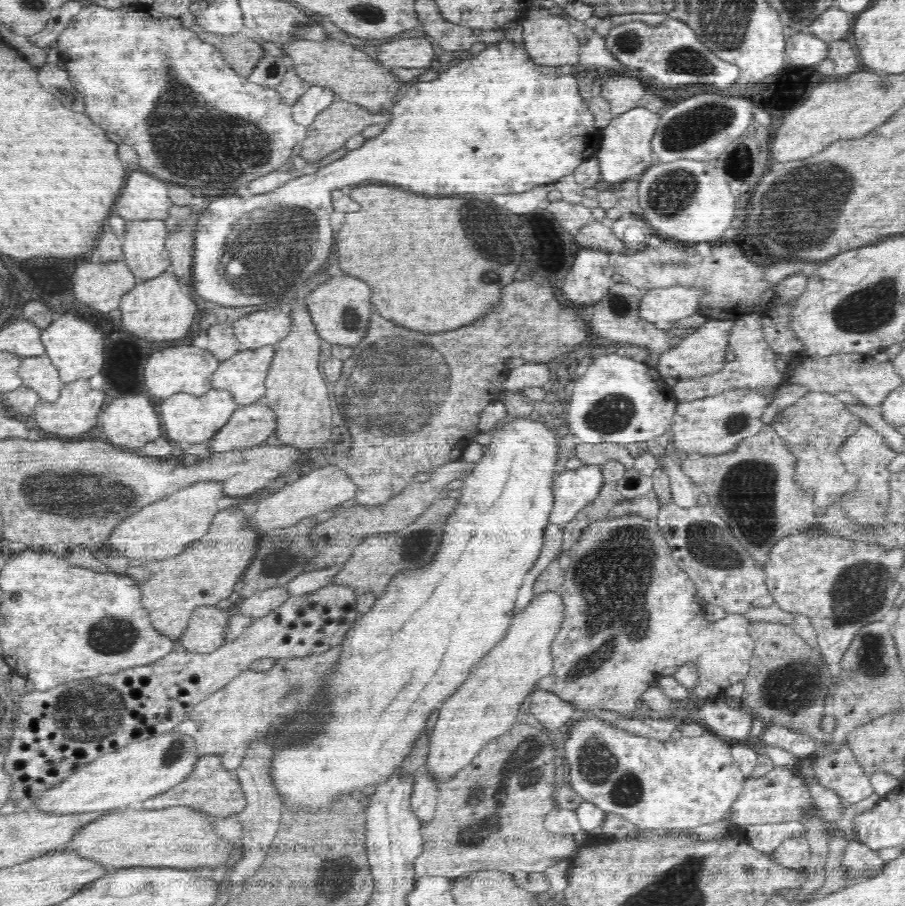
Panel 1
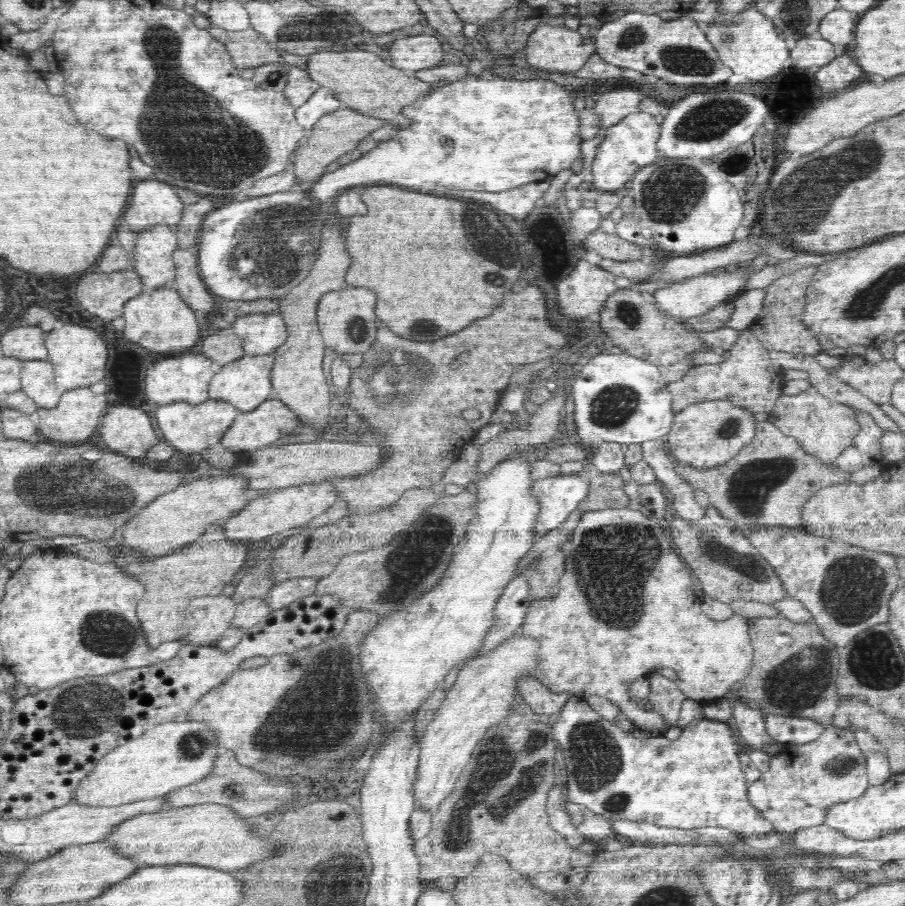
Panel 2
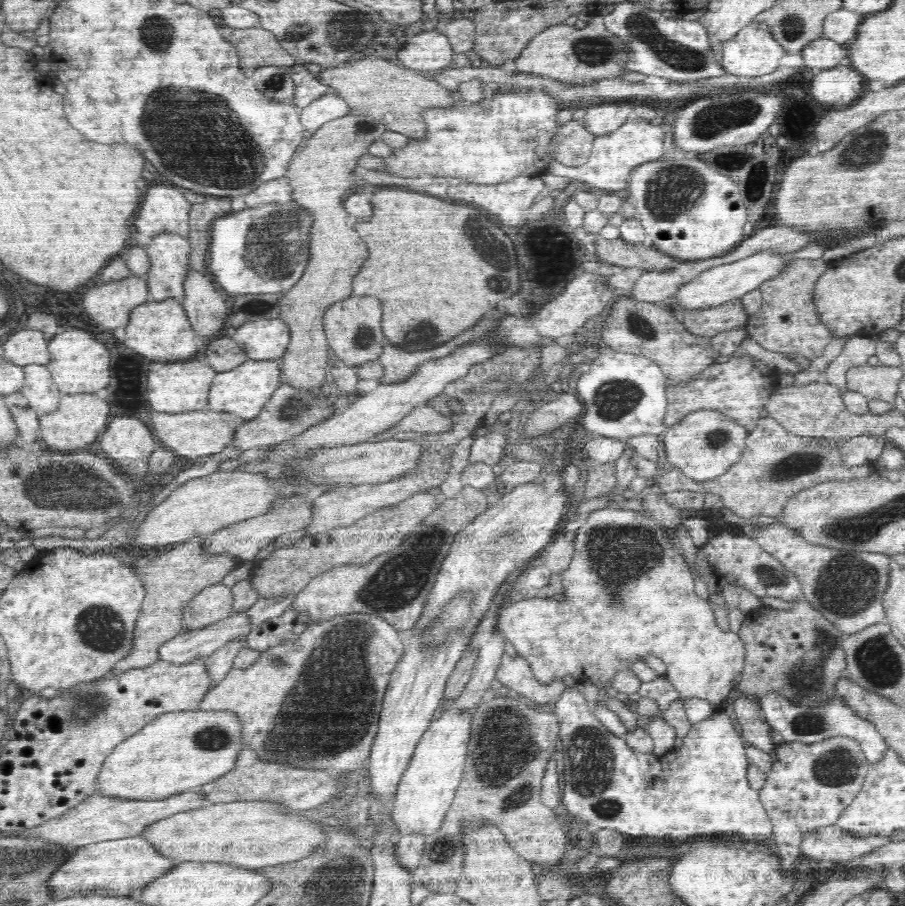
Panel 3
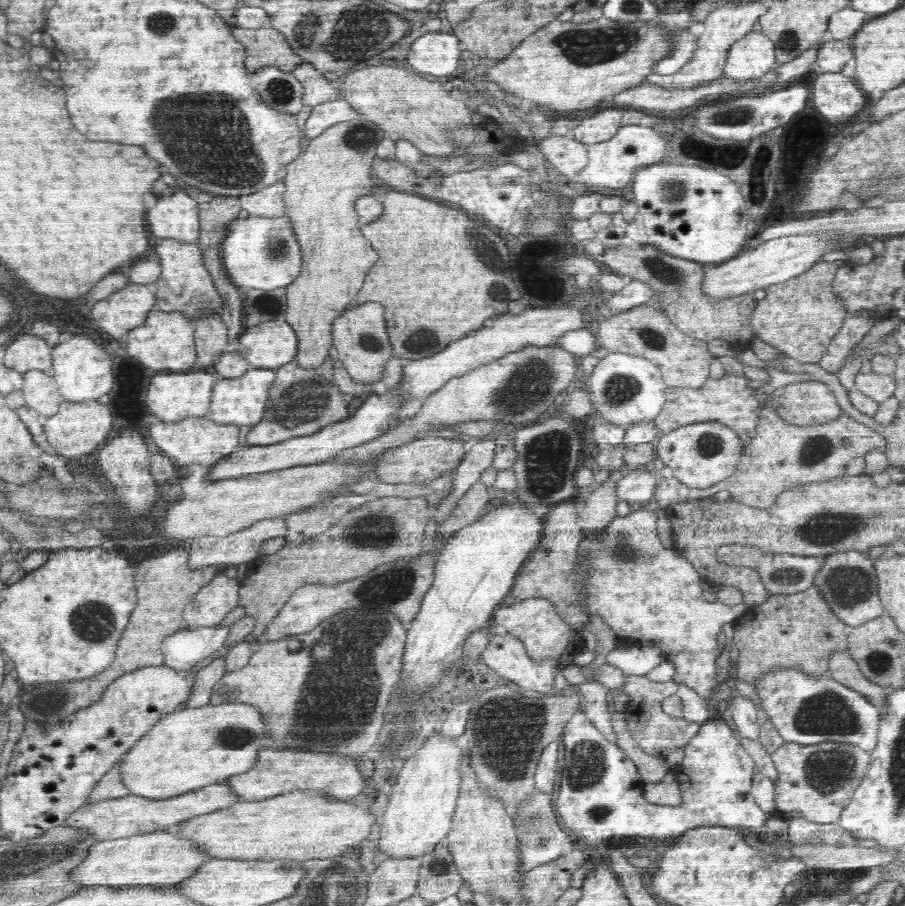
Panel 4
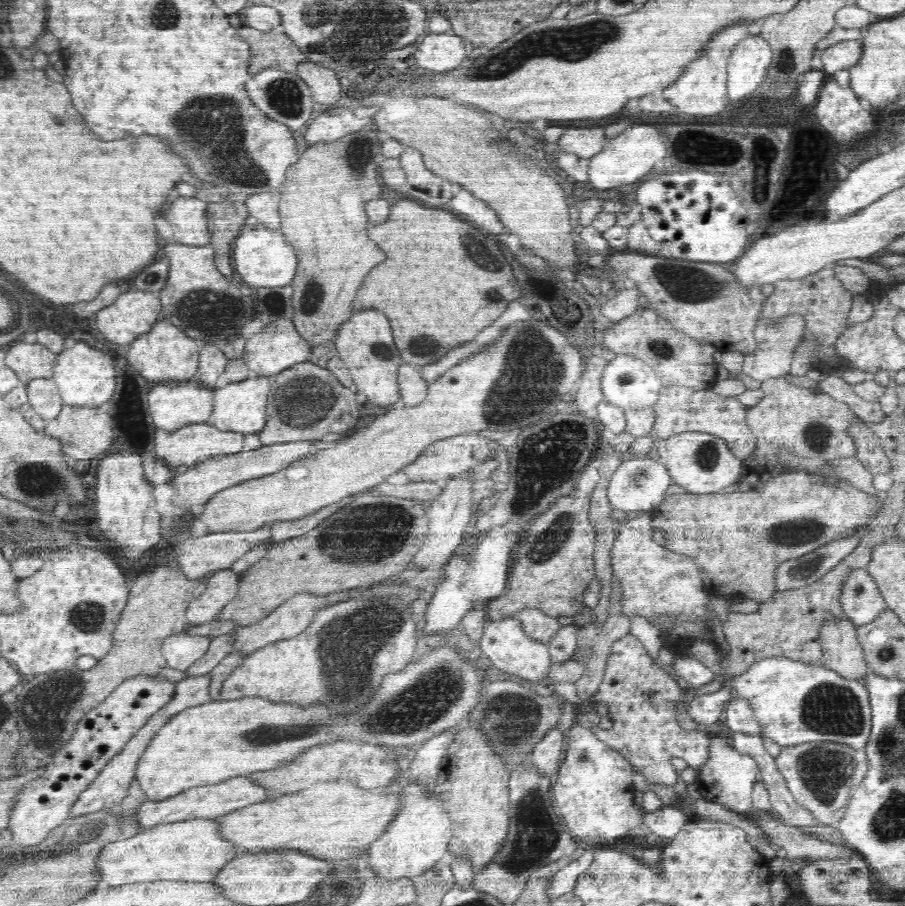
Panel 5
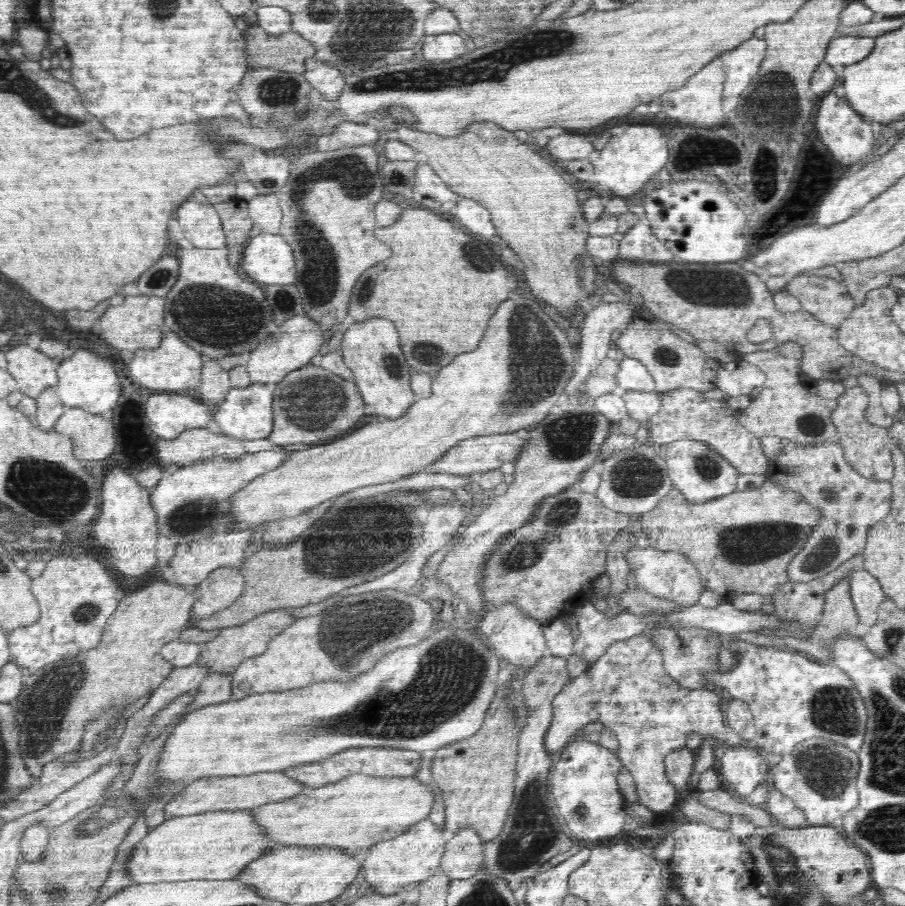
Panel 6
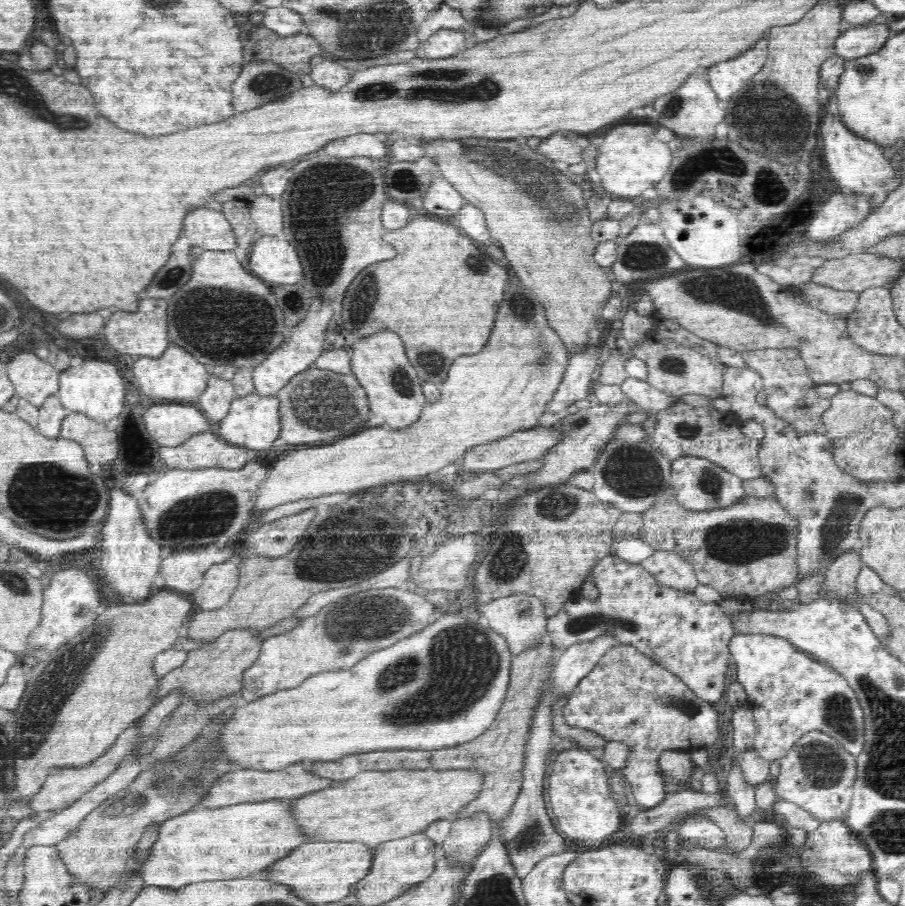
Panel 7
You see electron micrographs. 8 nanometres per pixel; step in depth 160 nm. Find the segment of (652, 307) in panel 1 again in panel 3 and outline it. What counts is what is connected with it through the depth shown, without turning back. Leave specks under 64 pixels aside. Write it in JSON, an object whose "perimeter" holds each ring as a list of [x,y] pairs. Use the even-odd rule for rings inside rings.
{"perimeter":[[[756,252],[746,258],[709,268],[701,272],[690,282],[683,284],[676,292],[677,306],[683,310],[713,310],[719,309],[721,304],[741,298],[747,292],[760,288],[765,280],[780,274],[780,271],[794,258],[794,255],[774,254],[773,252]]]}

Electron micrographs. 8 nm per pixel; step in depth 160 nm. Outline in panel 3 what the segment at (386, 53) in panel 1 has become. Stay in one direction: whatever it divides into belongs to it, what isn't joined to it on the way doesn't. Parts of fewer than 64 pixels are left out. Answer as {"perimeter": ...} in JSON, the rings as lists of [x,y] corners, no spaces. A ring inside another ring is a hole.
{"perimeter":[[[442,31],[420,32],[398,52],[397,64],[420,72],[442,71],[458,64],[456,58],[450,40]]]}

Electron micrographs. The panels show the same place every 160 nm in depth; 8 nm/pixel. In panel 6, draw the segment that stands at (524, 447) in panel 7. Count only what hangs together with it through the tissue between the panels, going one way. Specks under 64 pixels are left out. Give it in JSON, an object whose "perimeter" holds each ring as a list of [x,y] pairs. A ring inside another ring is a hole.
{"perimeter":[[[504,433],[488,436],[475,436],[465,441],[460,441],[456,446],[450,448],[445,455],[442,455],[432,464],[425,466],[427,473],[448,473],[455,475],[477,476],[490,469],[502,469],[506,462],[514,463],[520,451],[523,451],[527,440],[516,437],[514,433]]]}

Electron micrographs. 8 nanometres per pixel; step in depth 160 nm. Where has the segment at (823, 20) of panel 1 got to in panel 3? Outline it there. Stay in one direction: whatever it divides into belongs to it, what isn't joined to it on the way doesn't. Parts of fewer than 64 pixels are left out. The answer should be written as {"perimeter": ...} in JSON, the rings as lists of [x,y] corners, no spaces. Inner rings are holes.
{"perimeter":[[[844,7],[831,12],[823,22],[823,37],[843,45],[854,40],[859,24],[865,15],[846,10]]]}

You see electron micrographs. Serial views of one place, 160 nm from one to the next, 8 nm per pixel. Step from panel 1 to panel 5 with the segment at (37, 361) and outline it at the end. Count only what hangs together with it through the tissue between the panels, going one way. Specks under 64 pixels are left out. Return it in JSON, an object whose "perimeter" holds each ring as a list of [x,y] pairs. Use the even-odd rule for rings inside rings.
{"perimeter":[[[36,378],[36,380],[29,380],[27,384],[28,386],[24,387],[28,392],[28,400],[38,415],[42,416],[44,420],[56,418],[62,410],[62,398],[58,394],[56,382],[52,378],[50,380]]]}

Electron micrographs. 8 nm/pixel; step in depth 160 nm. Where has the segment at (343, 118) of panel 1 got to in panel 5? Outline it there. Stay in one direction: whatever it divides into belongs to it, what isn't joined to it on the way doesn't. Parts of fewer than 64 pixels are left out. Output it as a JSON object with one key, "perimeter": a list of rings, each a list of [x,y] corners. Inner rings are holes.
{"perimeter":[[[367,121],[362,130],[342,135],[333,141],[317,142],[306,146],[300,160],[288,167],[286,182],[278,188],[281,201],[279,213],[281,216],[282,233],[290,243],[297,256],[297,272],[291,282],[293,288],[292,306],[294,308],[291,321],[296,331],[311,346],[330,342],[337,335],[338,328],[354,313],[352,302],[354,296],[366,278],[366,274],[386,260],[386,254],[368,238],[368,216],[364,206],[368,200],[380,194],[378,182],[379,163],[384,159],[380,154],[378,130],[373,121]]]}

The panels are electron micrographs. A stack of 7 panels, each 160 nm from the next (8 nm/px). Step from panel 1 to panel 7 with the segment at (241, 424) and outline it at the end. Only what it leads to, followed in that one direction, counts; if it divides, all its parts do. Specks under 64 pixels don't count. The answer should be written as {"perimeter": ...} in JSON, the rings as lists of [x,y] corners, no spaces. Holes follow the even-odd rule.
{"perimeter":[[[314,366],[293,376],[278,392],[282,444],[328,444],[342,434],[366,428],[362,420],[370,418],[367,394],[353,375],[319,369]]]}

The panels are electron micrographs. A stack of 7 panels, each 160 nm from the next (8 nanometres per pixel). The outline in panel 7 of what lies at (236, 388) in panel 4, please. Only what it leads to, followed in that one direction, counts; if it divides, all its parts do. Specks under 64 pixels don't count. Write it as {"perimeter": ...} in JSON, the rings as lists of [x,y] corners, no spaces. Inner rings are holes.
{"perimeter":[[[256,392],[238,397],[231,402],[230,410],[219,422],[218,434],[226,442],[248,450],[276,450],[272,442],[279,437],[281,418],[279,415],[279,398],[277,395],[262,396]]]}

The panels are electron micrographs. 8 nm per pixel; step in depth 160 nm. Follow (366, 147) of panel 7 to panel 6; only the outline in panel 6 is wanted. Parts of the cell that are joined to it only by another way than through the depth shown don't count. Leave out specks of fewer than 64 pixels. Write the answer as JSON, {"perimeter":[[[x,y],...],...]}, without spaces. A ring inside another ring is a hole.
{"perimeter":[[[352,121],[337,124],[331,133],[314,138],[318,150],[334,150],[346,146],[360,146],[370,144],[378,138],[378,130],[367,123],[352,123]]]}

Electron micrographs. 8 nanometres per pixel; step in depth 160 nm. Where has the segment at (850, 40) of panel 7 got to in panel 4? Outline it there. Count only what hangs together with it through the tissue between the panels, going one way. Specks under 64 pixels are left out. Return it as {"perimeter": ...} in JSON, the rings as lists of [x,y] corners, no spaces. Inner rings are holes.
{"perimeter":[[[826,38],[818,50],[813,70],[818,74],[841,72],[852,57],[854,52],[850,40]]]}

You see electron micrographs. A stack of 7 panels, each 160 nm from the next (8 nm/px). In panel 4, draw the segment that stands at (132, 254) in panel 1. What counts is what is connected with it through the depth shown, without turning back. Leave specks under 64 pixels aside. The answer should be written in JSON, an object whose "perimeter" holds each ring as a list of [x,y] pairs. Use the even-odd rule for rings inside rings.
{"perimeter":[[[161,239],[153,246],[153,253],[157,255],[161,264],[160,276],[151,285],[155,293],[155,311],[180,312],[190,322],[212,311],[220,314],[223,300],[215,291],[212,277],[203,265],[202,251],[197,242]]]}

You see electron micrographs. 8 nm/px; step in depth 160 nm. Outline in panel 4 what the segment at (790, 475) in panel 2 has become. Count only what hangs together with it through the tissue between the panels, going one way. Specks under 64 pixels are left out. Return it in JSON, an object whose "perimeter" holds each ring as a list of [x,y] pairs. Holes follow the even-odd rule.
{"perimeter":[[[770,402],[770,404],[764,404],[759,410],[756,436],[747,445],[743,446],[741,459],[737,464],[734,474],[708,488],[690,488],[682,484],[674,476],[660,478],[655,486],[655,498],[659,506],[658,508],[666,509],[672,504],[684,502],[688,499],[709,498],[720,490],[728,490],[730,492],[730,499],[733,498],[733,500],[740,504],[764,510],[764,508],[770,508],[776,502],[776,498],[784,490],[790,490],[792,486],[824,482],[830,478],[834,478],[834,476],[846,476],[844,466],[852,458],[865,457],[870,452],[886,452],[886,439],[882,438],[882,435],[870,427],[852,420],[845,413],[838,420],[832,420],[832,422],[826,422],[826,424],[818,424],[818,426],[794,426],[793,424],[786,423],[777,415],[777,412],[775,412],[776,407],[777,404],[775,402]]]}

